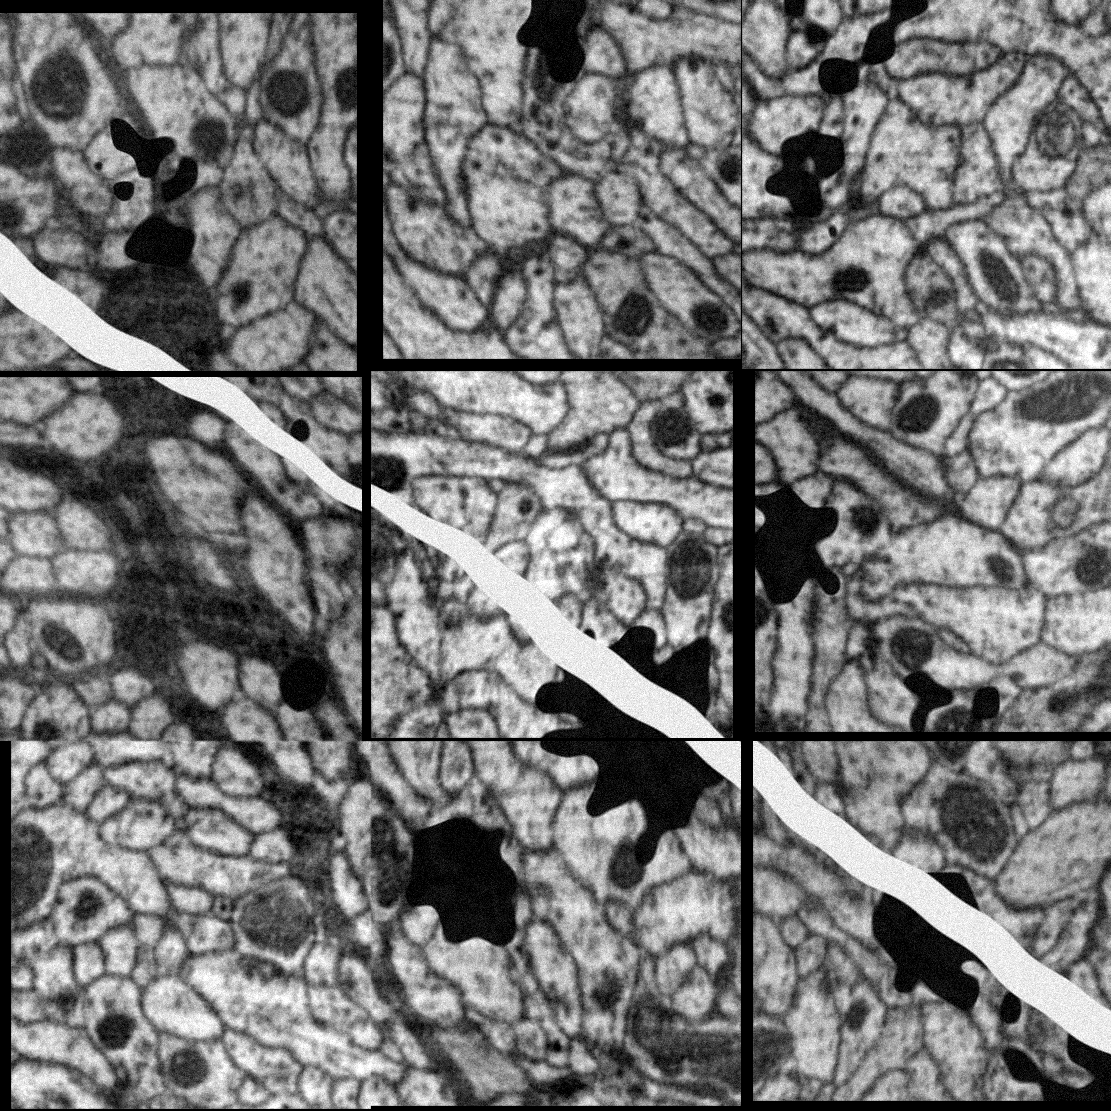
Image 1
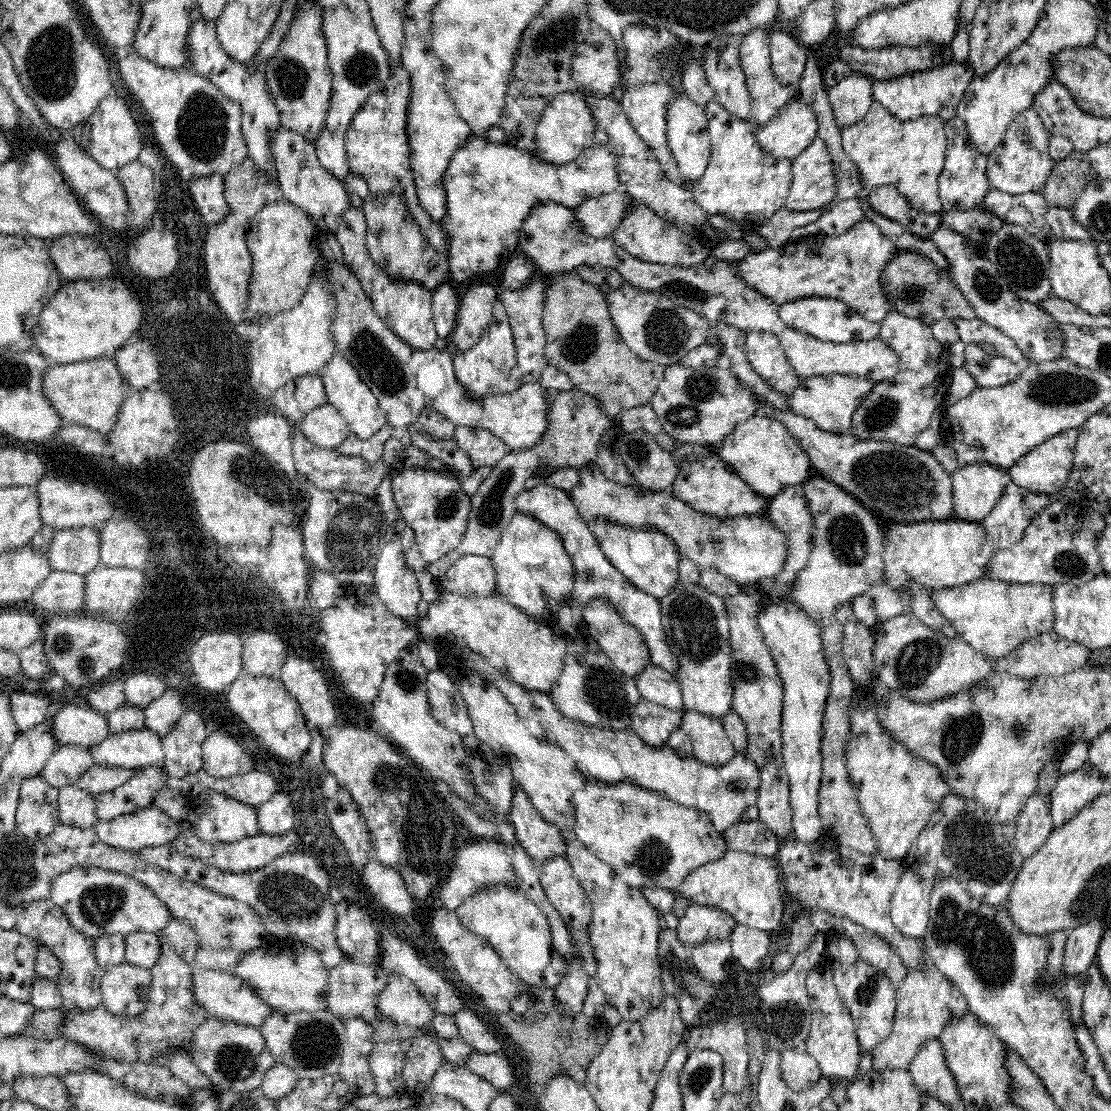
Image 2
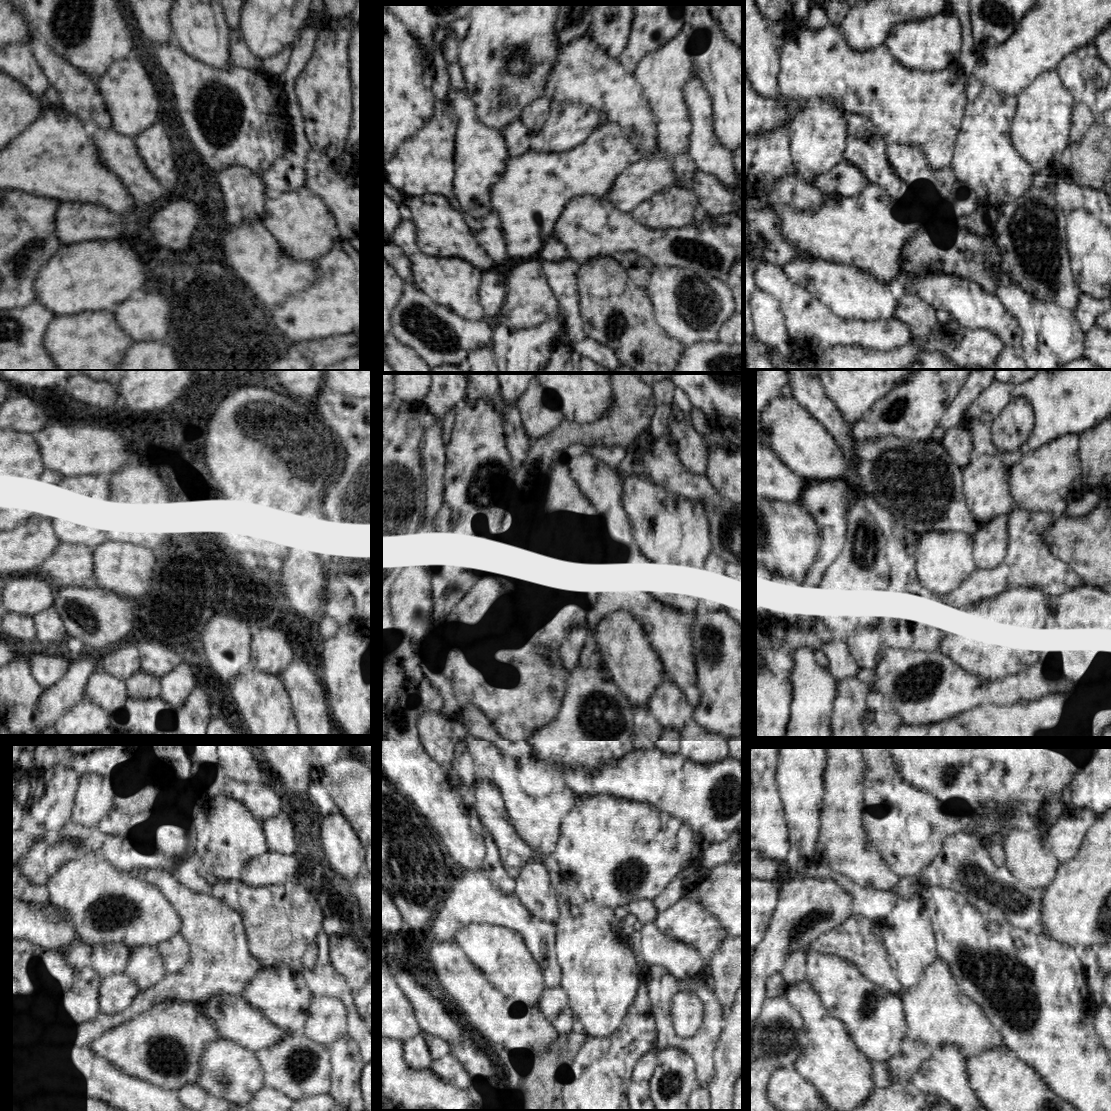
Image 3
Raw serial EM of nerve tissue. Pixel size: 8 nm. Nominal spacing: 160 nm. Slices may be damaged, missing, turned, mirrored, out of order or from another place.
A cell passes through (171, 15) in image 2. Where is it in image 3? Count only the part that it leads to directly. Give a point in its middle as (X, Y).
(200, 27)

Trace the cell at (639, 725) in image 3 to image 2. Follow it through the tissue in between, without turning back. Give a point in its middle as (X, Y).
(652, 723)

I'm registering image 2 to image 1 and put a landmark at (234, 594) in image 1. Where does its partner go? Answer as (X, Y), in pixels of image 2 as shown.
(233, 584)

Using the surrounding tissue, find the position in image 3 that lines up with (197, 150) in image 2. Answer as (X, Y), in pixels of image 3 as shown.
(208, 134)

